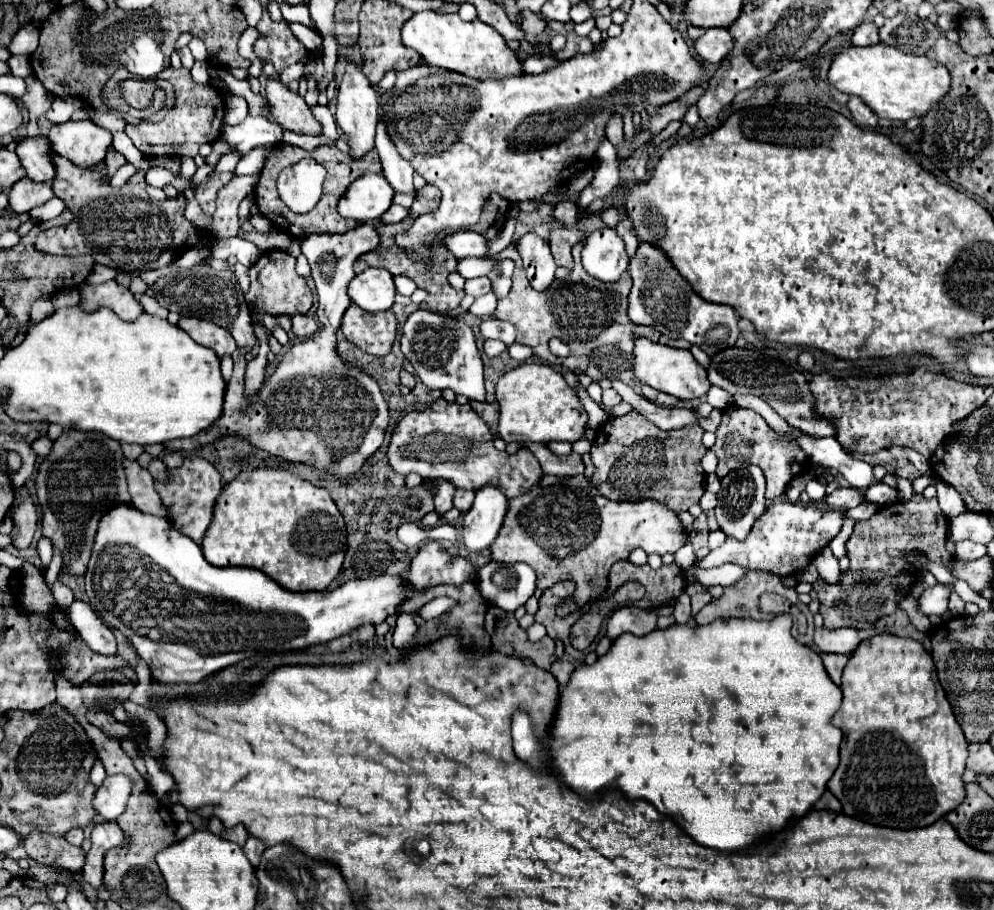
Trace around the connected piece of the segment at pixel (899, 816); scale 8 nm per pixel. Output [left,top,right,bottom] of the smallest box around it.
[828,635,968,829]

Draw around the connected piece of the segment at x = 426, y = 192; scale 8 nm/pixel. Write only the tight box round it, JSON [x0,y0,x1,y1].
[402,185,440,231]

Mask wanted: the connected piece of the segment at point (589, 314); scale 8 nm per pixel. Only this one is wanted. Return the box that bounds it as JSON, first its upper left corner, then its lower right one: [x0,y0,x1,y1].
[494,243,660,371]

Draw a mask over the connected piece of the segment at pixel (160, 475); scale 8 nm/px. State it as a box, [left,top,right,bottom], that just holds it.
[146,457,166,481]

